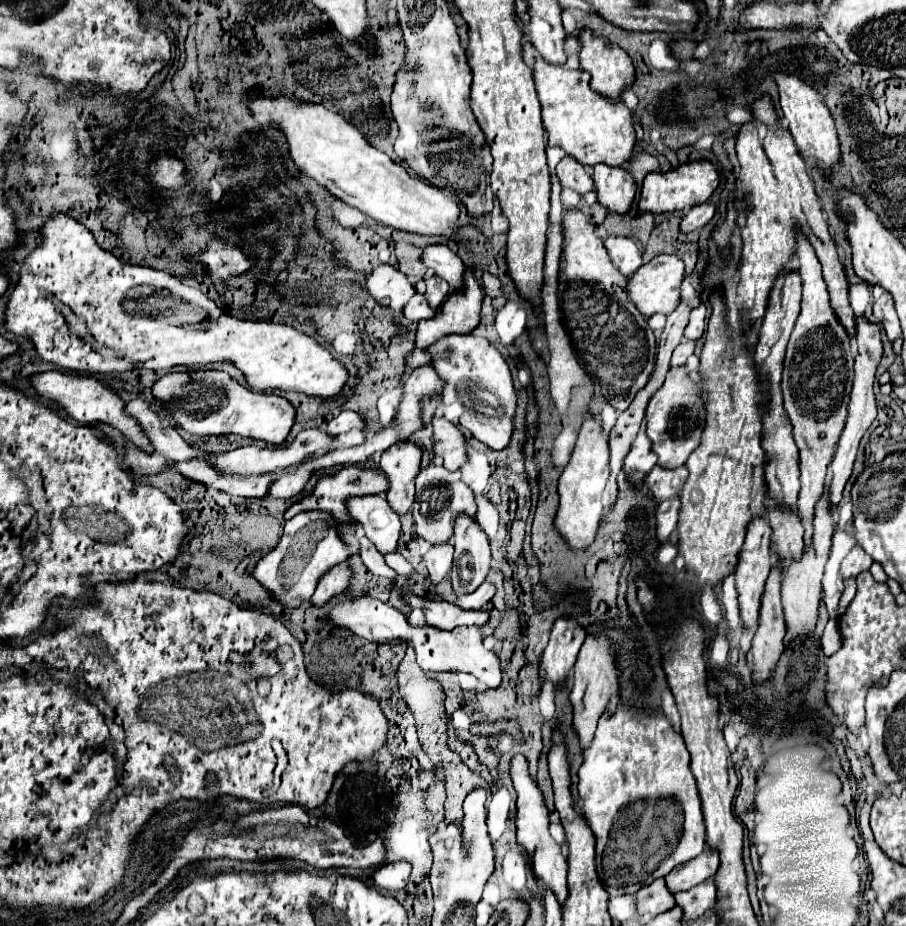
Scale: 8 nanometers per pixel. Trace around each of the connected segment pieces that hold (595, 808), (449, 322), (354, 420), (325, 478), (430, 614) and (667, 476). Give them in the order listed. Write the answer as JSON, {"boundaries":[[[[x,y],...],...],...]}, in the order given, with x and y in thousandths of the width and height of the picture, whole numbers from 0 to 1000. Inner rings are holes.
{"boundaries":[[[[684,762],[675,773],[667,771],[653,806],[645,814],[638,840],[638,860],[645,860],[645,886],[658,905],[658,940],[673,968],[700,965],[775,922],[779,896],[768,842],[762,834],[762,816],[735,771],[709,773],[693,762]],[[702,892],[706,892],[706,898],[700,896]],[[728,905],[746,905],[746,914],[737,918],[737,924],[728,924]]],[[[514,285],[514,311],[494,317],[494,320],[492,320],[492,326],[488,326],[488,330],[483,330],[479,343],[472,343],[472,346],[461,348],[459,376],[457,376],[457,380],[448,387],[453,397],[475,393],[475,384],[468,382],[468,376],[475,374],[477,369],[481,369],[483,365],[488,365],[488,363],[492,363],[492,361],[501,361],[501,359],[506,359],[506,361],[517,361],[517,359],[521,359],[521,356],[525,354],[525,350],[530,348],[530,328],[532,328],[532,322],[534,322],[534,307],[523,300],[523,294],[525,294],[523,287]]],[[[377,443],[371,451],[366,451],[364,456],[360,456],[355,460],[355,464],[360,464],[360,469],[364,469],[364,471],[371,471],[375,467],[384,467],[389,462],[402,462],[400,449],[389,443]]],[[[386,503],[386,505],[375,505],[371,512],[362,514],[362,512],[355,512],[347,525],[347,529],[342,533],[336,533],[329,542],[325,542],[316,553],[313,553],[313,559],[320,562],[320,557],[327,557],[329,553],[336,553],[336,551],[360,551],[369,557],[369,562],[377,568],[375,570],[375,577],[377,581],[386,587],[386,594],[393,596],[395,594],[395,583],[391,579],[391,570],[386,568],[386,555],[380,546],[380,540],[384,536],[404,536],[404,533],[422,533],[428,529],[428,521],[426,521],[426,512],[422,512],[422,508],[415,503],[415,505],[395,505],[395,503]]],[[[444,637],[444,648],[450,652],[453,659],[466,659],[470,674],[481,676],[486,680],[499,680],[501,676],[532,676],[539,670],[534,659],[510,659],[503,652],[479,648],[472,644],[459,644],[455,637]]],[[[722,503],[711,516],[711,525],[720,533],[722,542],[728,544],[733,540],[746,538],[748,531],[753,529],[757,516],[759,516],[759,508],[755,503],[751,503],[746,508],[731,508],[728,503]]]]}

